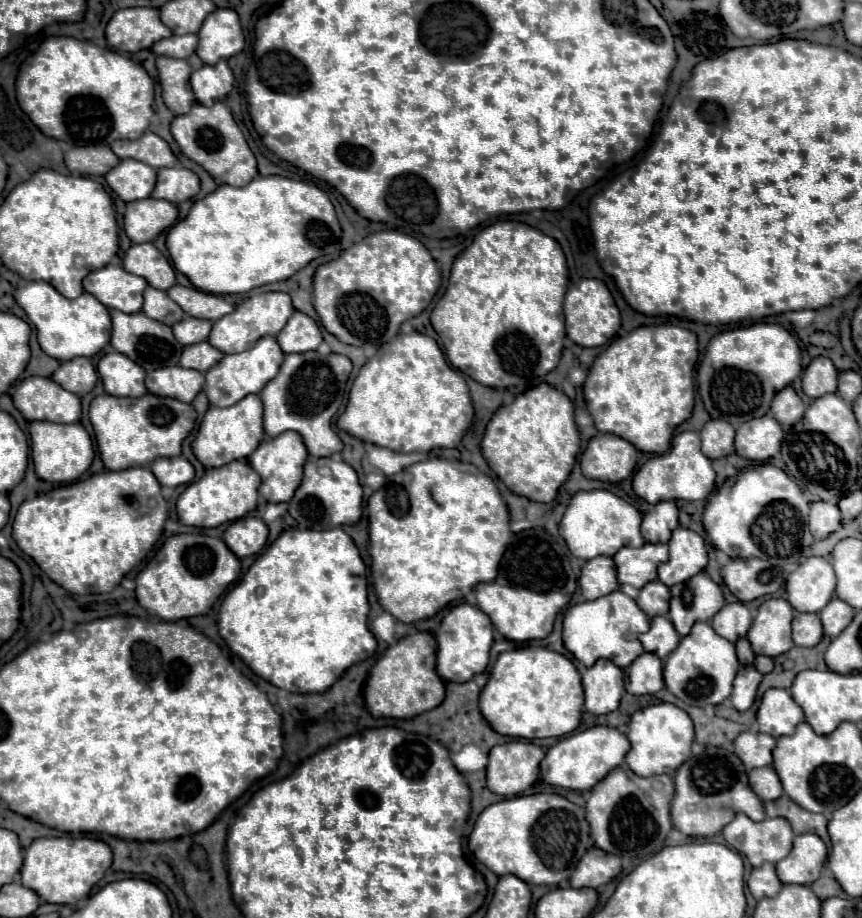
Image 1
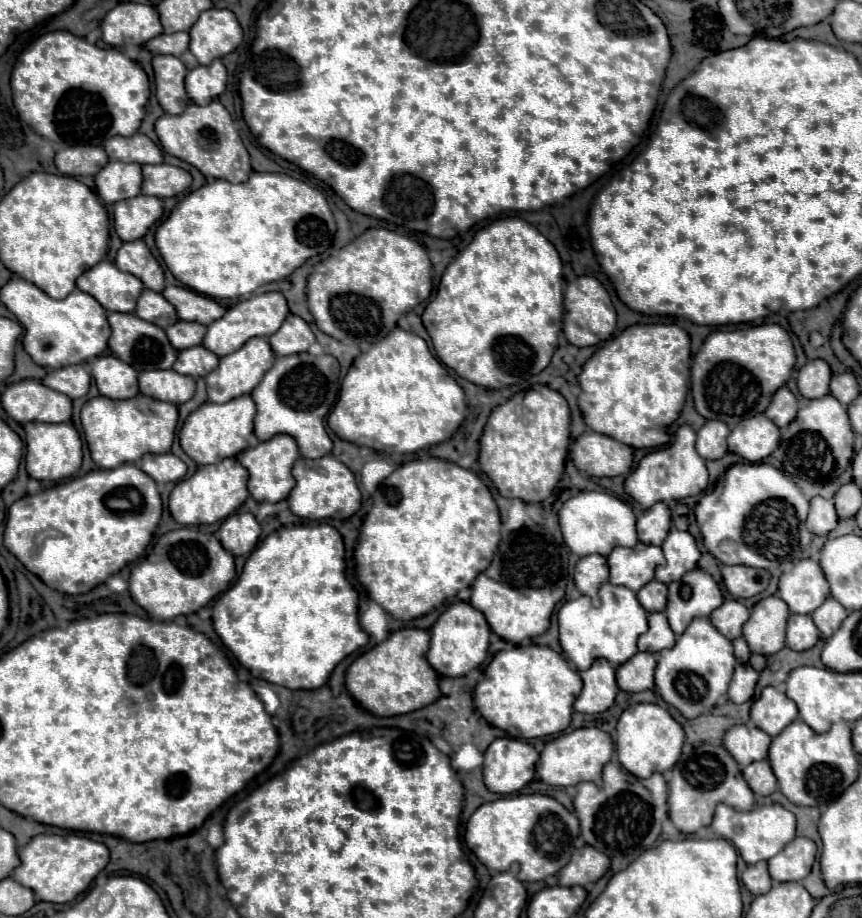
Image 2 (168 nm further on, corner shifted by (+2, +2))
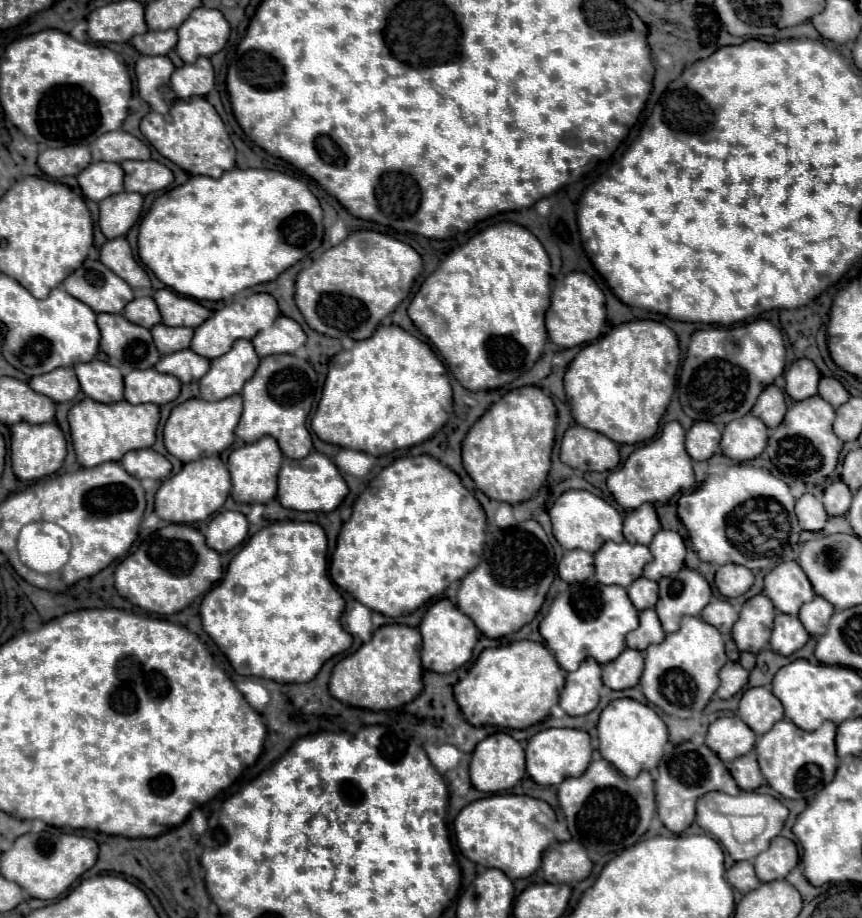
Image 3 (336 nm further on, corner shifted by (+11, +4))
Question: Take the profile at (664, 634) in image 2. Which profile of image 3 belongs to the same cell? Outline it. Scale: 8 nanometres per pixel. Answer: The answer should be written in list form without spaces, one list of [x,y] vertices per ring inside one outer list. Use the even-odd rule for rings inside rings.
[[[645,609],[645,613],[639,613],[639,627],[627,635],[627,647],[643,651],[649,645],[661,643],[663,639],[665,639],[665,631],[659,623],[655,609]]]

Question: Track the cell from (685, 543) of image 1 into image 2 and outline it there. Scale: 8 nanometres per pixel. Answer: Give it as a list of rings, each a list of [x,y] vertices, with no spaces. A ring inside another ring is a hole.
[[[674,527],[670,529],[670,535],[664,539],[662,551],[666,557],[666,565],[656,569],[656,579],[666,585],[682,579],[682,575],[696,569],[700,559],[700,551],[696,547],[694,537],[688,531],[678,531]]]

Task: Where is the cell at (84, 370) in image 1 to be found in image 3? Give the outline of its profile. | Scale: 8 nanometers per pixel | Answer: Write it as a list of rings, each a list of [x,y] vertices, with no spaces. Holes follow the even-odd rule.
[[[73,367],[53,369],[51,373],[31,377],[29,387],[37,393],[51,397],[55,403],[71,401],[79,393],[79,381],[77,375],[73,373]]]

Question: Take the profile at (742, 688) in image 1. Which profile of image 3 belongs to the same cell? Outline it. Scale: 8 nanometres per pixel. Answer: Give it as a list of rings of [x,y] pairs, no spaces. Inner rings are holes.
[[[727,661],[725,667],[721,669],[721,685],[717,689],[717,695],[721,699],[731,699],[747,685],[747,677],[749,677],[749,671],[745,671],[741,663]]]

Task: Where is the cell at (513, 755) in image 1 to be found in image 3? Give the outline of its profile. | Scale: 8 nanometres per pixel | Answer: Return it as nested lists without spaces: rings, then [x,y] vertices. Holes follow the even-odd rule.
[[[493,733],[493,735],[489,735],[487,739],[483,739],[475,747],[469,771],[471,771],[471,783],[479,791],[483,791],[483,793],[507,791],[507,789],[515,787],[526,774],[525,751],[519,745],[519,741],[515,741],[511,735],[507,735],[507,733]]]

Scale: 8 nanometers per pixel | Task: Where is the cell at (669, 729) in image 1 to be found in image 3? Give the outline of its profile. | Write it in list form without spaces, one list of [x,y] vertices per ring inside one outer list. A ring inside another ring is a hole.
[[[615,699],[611,701],[597,723],[599,731],[599,753],[613,763],[625,777],[637,777],[641,771],[653,771],[661,763],[665,745],[669,741],[669,731],[663,719],[649,707],[635,699]]]

